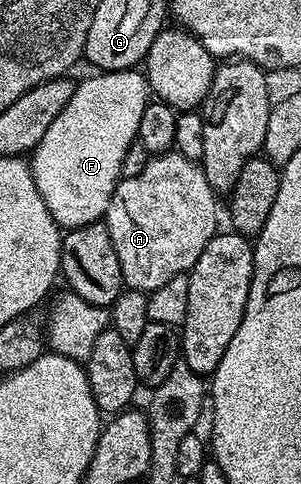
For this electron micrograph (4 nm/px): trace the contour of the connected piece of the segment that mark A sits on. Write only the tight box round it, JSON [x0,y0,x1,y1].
[104,152,219,292]

